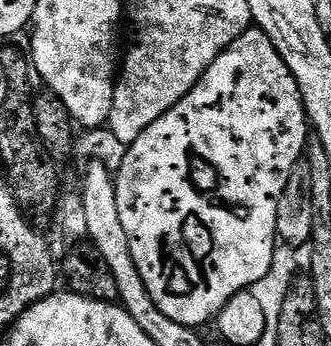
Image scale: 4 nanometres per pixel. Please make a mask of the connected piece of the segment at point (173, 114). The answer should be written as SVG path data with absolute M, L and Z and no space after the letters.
M258 28L246 30L239 39L203 73L201 80L186 94L176 106L169 108L165 116L161 116L135 142L126 147L127 155L114 171L115 191L117 192L117 213L121 215L121 224L125 227L125 236L129 240L129 252L133 252L133 264L137 264L137 272L141 272L141 280L145 280L145 288L149 288L149 296L153 296L153 304L169 316L169 320L177 320L177 324L185 324L192 328L203 328L206 322L214 323L219 317L221 308L229 304L233 296L242 290L250 290L262 277L271 270L274 264L274 252L277 247L277 204L281 200L281 192L289 180L289 172L304 157L304 146L309 133L307 113L299 95L297 84L277 48Z

